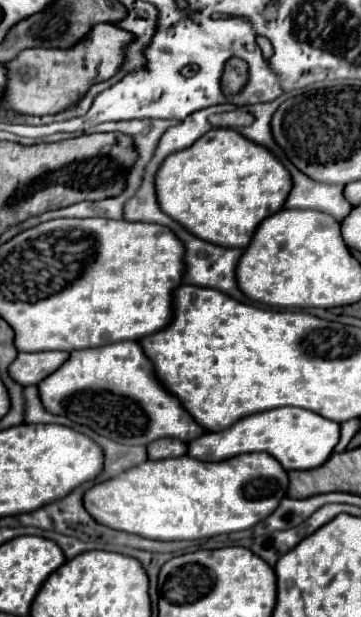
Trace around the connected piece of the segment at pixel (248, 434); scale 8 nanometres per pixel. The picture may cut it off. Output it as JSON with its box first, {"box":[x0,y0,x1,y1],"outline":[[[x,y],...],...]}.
{"box":[187,407,339,469],"outline":[[[277,407],[273,411],[253,413],[245,419],[239,419],[231,429],[217,433],[203,433],[201,437],[187,443],[187,455],[201,461],[223,461],[235,457],[237,453],[265,451],[273,455],[283,469],[313,469],[327,461],[333,447],[339,441],[339,423],[323,419],[313,411],[299,407]]]}

